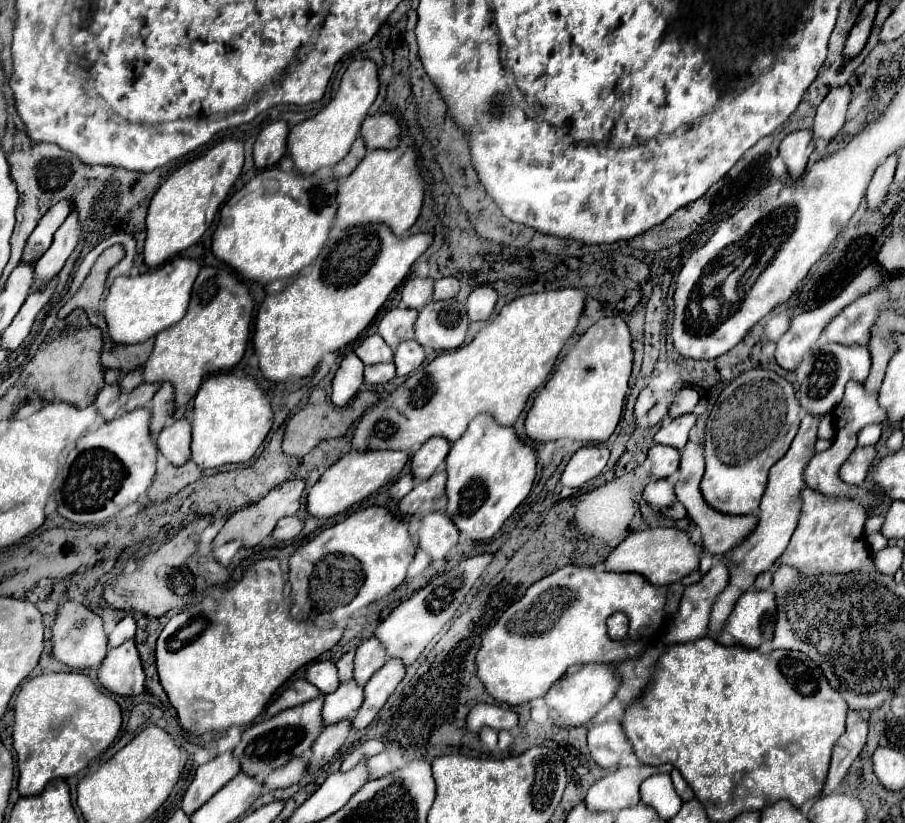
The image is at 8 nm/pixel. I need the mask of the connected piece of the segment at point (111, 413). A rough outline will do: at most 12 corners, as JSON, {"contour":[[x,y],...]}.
{"contour":[[119,382],[97,394],[95,406],[105,420],[121,412],[125,396]]}

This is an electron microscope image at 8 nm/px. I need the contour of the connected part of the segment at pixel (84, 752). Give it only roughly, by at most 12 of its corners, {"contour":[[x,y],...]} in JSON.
{"contour":[[81,672],[15,698],[19,794],[107,750],[119,704]]}

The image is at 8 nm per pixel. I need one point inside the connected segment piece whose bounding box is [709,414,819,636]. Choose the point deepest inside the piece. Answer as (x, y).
(781, 504)

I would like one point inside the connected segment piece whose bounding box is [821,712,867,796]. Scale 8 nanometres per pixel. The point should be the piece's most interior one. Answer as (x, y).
(848, 747)

